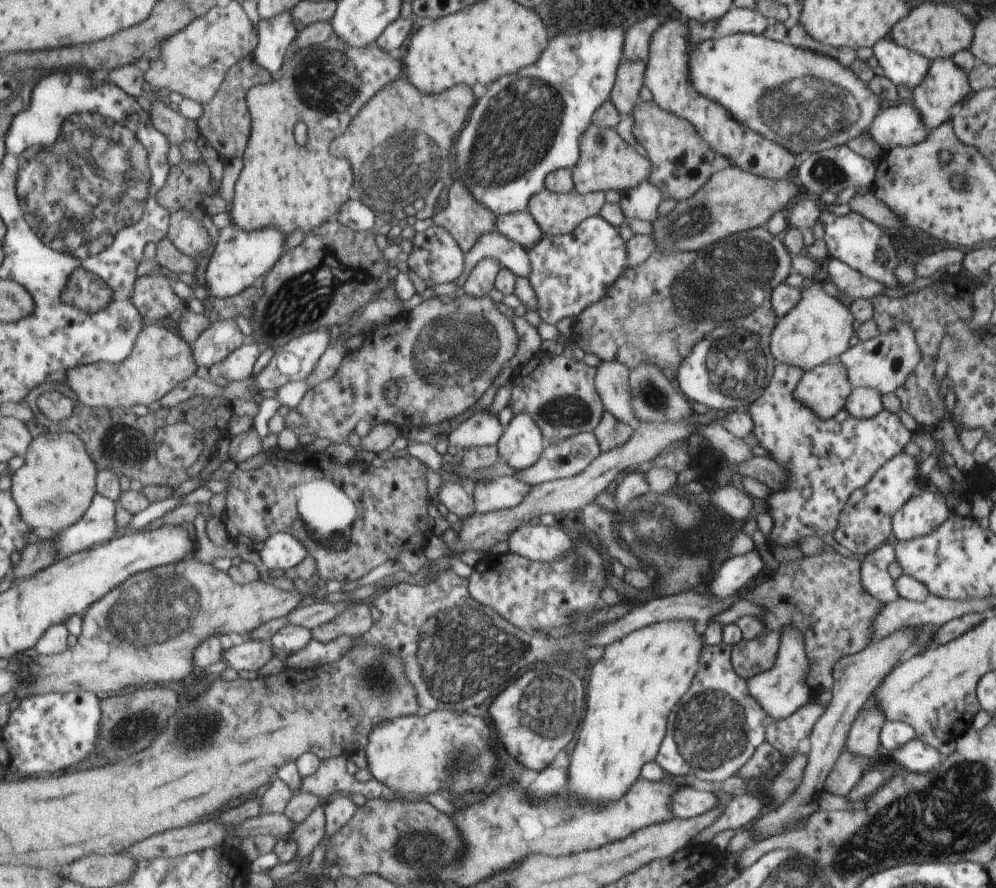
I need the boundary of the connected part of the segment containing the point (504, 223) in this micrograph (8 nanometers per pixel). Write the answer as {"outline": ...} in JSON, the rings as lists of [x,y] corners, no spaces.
{"outline":[[[520,211],[514,214],[500,215],[497,217],[495,227],[506,238],[518,241],[523,247],[532,246],[544,235],[541,226],[529,211]]]}

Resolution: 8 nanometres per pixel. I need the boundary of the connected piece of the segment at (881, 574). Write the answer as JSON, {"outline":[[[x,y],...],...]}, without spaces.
{"outline":[[[887,542],[886,545],[862,559],[865,590],[883,604],[898,600],[900,597],[895,580],[888,572],[888,567],[895,560],[895,543],[891,542]]]}

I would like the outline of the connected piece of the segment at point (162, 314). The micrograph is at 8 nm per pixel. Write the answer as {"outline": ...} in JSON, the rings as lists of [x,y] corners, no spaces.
{"outline":[[[161,272],[141,276],[131,298],[143,316],[155,322],[168,322],[173,312],[186,312],[188,303],[174,290],[174,281]]]}

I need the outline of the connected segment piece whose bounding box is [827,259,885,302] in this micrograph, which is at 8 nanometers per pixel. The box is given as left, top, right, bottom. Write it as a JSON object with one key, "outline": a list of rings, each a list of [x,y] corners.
{"outline":[[[838,259],[828,262],[827,271],[830,275],[830,280],[842,292],[846,292],[852,297],[853,302],[861,298],[872,299],[876,295],[882,295],[884,292],[885,284],[883,282],[863,275],[860,271]]]}

